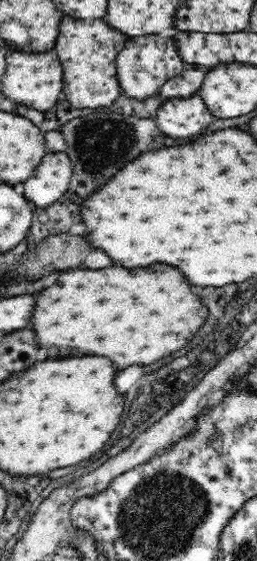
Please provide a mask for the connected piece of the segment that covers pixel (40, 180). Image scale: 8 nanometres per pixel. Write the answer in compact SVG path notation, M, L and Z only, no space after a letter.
M46 151L40 165L23 181L24 197L38 207L44 207L44 203L56 203L56 199L68 191L72 167L66 151Z

